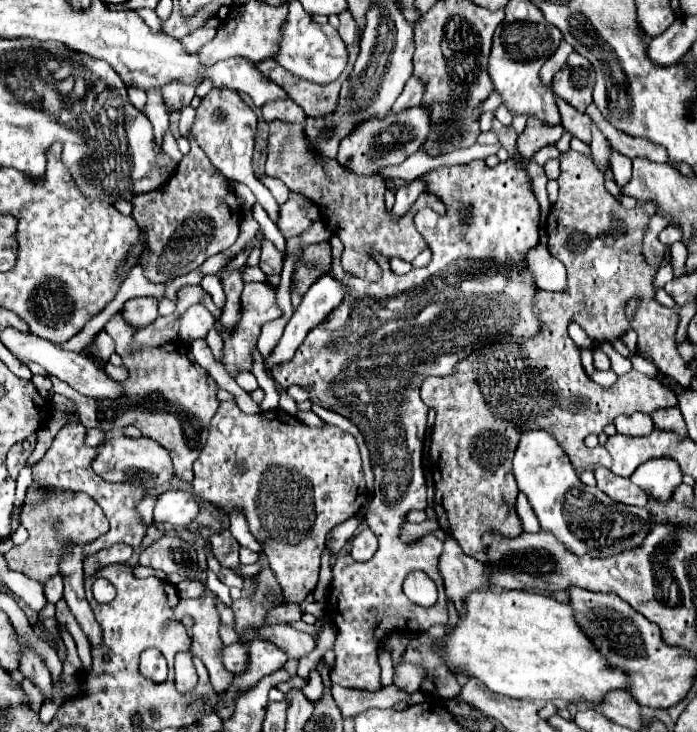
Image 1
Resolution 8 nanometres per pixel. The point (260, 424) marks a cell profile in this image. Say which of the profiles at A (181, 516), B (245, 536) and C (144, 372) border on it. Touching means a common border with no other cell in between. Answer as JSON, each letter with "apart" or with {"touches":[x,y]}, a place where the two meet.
{"A":{"touches":[198,496]},"B":{"touches":[252,533]},"C":{"touches":[205,442]}}

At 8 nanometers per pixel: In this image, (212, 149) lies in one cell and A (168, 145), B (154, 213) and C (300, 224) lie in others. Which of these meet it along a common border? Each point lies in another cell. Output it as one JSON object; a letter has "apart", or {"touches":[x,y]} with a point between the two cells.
{"A":"apart","B":{"touches":[202,148]},"C":{"touches":[277,214]}}

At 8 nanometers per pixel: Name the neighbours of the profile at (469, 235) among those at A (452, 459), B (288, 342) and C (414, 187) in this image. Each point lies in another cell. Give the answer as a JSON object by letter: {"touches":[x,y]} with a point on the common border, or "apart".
{"A":{"touches":[484,346]},"B":{"touches":[319,323]},"C":{"touches":[424,183]}}

